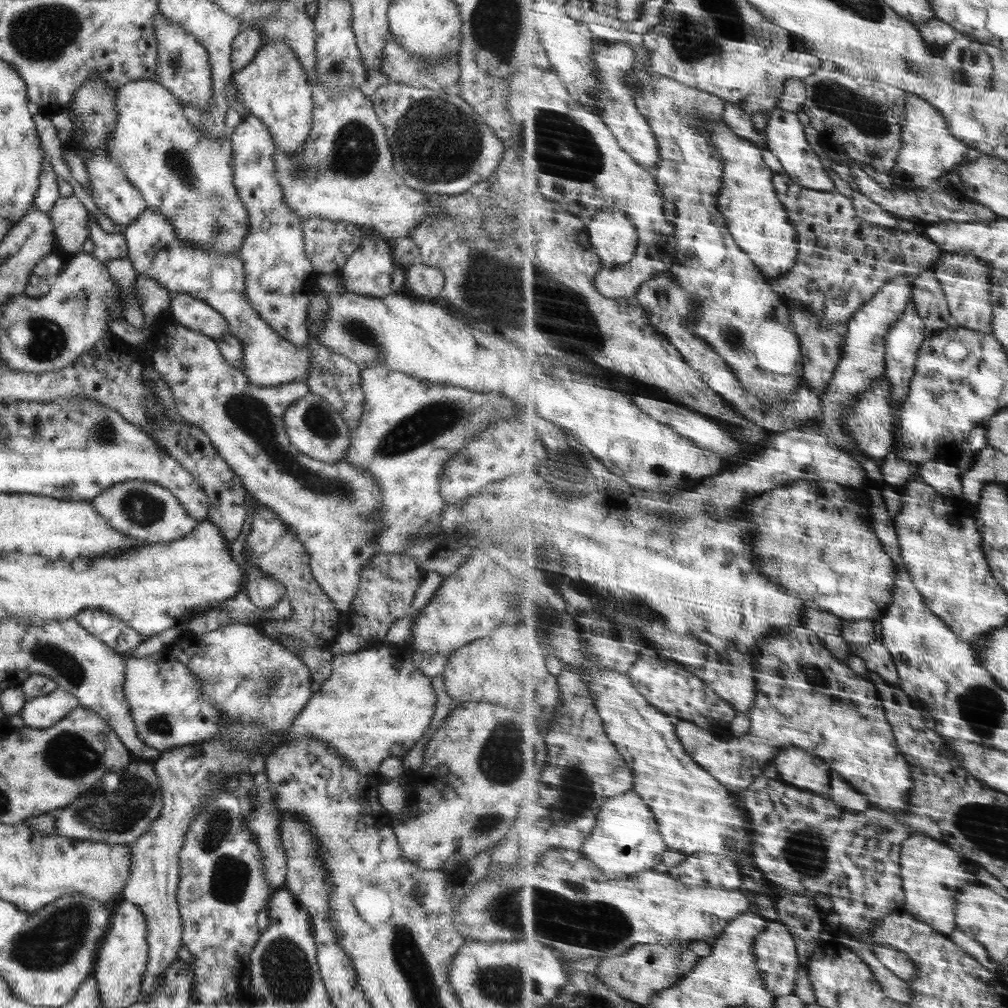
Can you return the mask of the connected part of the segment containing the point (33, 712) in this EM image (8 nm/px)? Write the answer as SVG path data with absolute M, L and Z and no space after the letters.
M58 686L46 696L24 703L20 712L24 725L38 729L50 728L79 705L78 699Z

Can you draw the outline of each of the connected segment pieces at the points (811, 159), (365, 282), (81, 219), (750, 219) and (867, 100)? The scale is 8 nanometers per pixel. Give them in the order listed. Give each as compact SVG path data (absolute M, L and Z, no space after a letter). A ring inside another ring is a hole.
M774 109L770 124L768 124L768 145L773 154L782 162L783 170L788 172L798 184L803 184L806 188L814 188L814 190L836 191L837 183L830 172L824 168L822 158L816 154L816 150L812 148L806 127L800 122L796 112L790 112L784 109Z
M364 232L364 238L359 243L358 250L349 256L346 264L344 264L340 271L340 277L343 279L346 291L354 292L356 295L370 299L380 299L394 295L397 290L405 286L405 270L395 262L394 256L392 256L390 241L384 238L382 234L378 234L378 232ZM378 274L388 274L390 276L390 283L385 287L381 287L376 281Z
M60 196L47 212L58 238L58 251L76 254L83 250L83 244L90 236L88 219L91 214L76 196Z
M726 115L716 123L710 119L706 123L706 134L712 144L718 148L722 158L726 160L722 191L718 197L718 208L724 214L728 228L737 243L750 253L756 263L768 277L782 277L796 267L800 257L798 246L798 230L794 228L790 214L778 196L772 170L764 160L763 148L740 136L726 122Z
M823 62L820 70L806 79L809 89L805 111L824 139L842 144L857 164L866 163L880 172L892 174L905 146L903 123L908 92L894 85L859 77L834 62Z

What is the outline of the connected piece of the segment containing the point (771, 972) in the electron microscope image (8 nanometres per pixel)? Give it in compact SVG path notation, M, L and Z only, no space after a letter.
M769 921L769 928L756 940L754 953L770 991L779 996L796 993L803 964L794 935L785 924Z

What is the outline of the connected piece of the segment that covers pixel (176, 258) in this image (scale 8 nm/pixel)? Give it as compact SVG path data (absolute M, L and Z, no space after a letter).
M148 208L126 226L122 235L126 237L128 245L127 258L136 269L137 276L152 277L172 293L186 292L206 302L225 319L229 334L242 345L241 371L250 384L268 388L308 377L310 348L296 348L279 338L251 308L245 293L244 264L238 252L224 256L192 248L176 238L170 222L164 216Z

